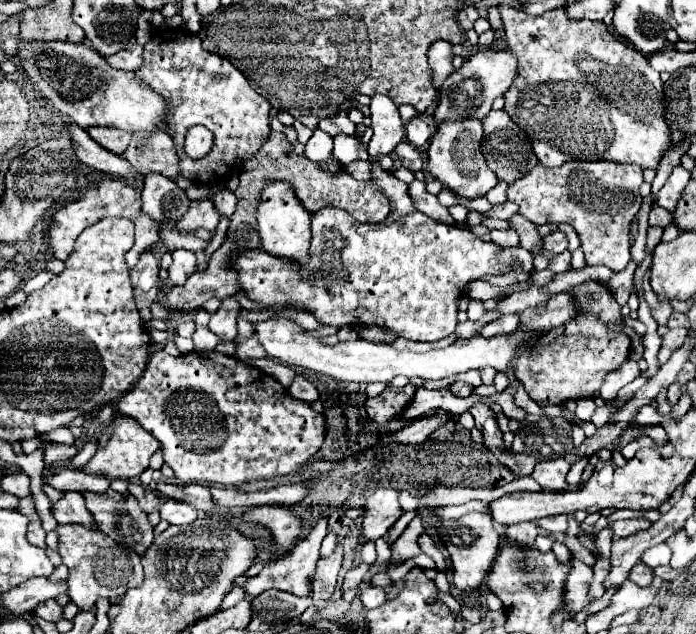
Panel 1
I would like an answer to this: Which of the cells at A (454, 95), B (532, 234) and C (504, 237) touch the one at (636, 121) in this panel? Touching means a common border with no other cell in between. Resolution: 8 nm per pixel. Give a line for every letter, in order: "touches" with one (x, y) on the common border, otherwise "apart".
A: touches (518, 68)
B: apart
C: apart

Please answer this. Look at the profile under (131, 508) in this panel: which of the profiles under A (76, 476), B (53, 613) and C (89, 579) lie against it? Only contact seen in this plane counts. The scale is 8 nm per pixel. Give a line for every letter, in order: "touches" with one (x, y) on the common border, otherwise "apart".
A: touches (96, 493)
B: apart
C: touches (118, 542)

